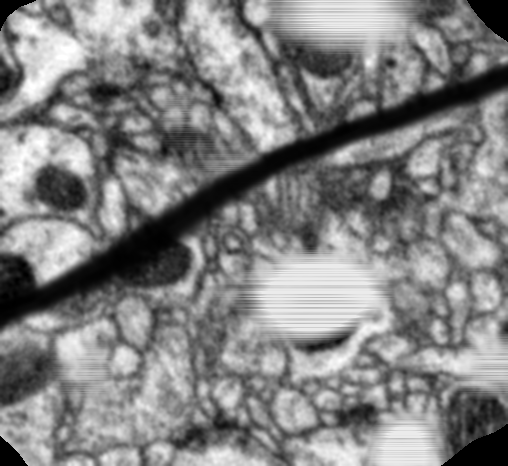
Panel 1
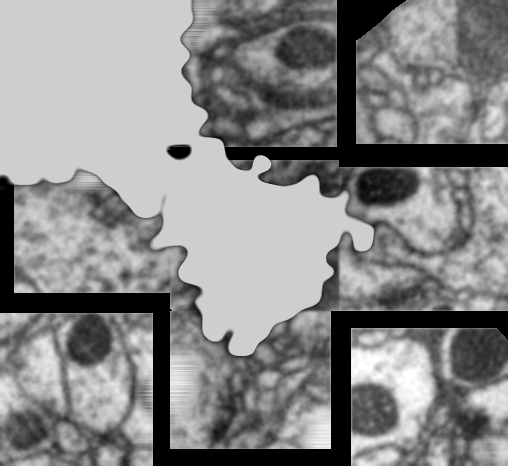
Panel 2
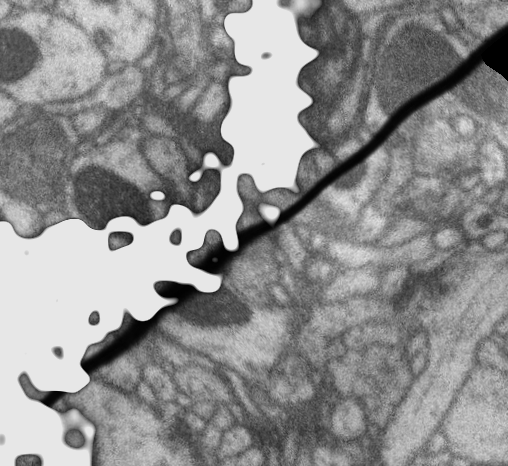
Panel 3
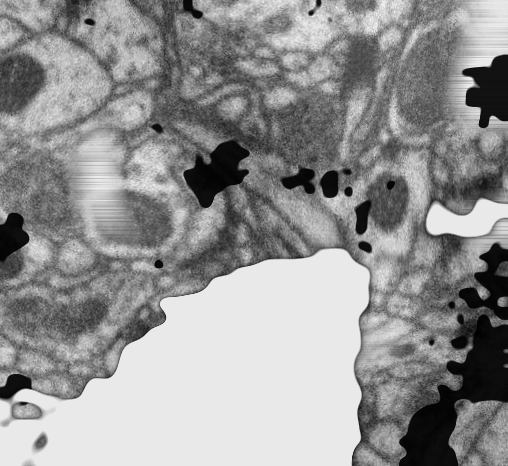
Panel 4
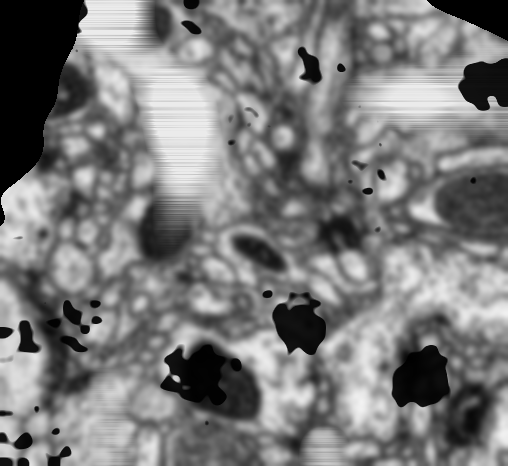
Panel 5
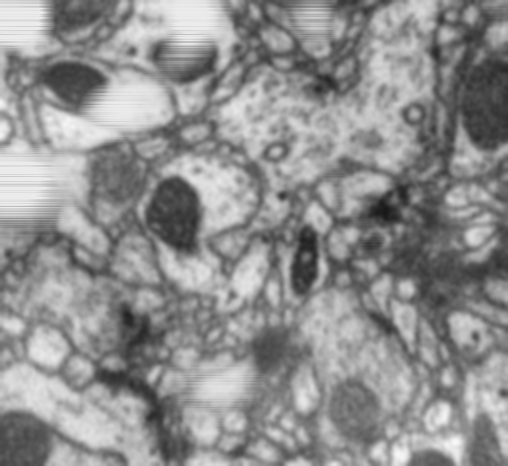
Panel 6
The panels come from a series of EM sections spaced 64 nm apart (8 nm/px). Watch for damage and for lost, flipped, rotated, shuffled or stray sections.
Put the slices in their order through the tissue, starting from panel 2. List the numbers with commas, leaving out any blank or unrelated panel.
2, 6, 5, 1, 3, 4

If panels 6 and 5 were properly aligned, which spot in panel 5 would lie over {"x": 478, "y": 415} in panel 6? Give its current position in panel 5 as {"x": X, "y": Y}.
{"x": 222, "y": 10}

